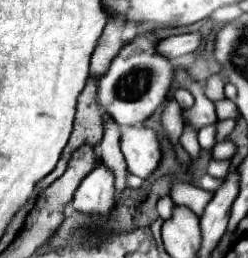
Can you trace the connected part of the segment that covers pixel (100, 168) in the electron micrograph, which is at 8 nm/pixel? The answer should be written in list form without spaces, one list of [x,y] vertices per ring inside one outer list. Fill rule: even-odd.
[[[99,159],[93,171],[89,171],[89,175],[77,187],[73,207],[85,213],[107,215],[113,203],[115,203],[113,173],[109,173],[109,167]]]

